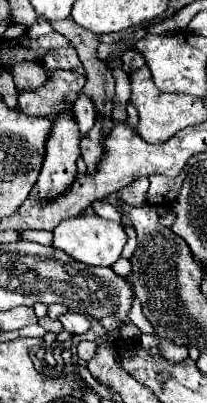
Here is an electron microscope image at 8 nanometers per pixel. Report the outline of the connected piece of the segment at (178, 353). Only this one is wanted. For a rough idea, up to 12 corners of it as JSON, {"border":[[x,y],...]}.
{"border":[[160,341],[162,357],[179,363],[188,357],[184,346]]}

